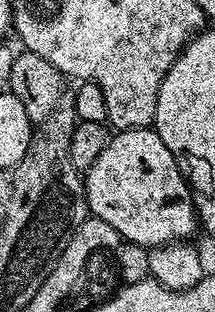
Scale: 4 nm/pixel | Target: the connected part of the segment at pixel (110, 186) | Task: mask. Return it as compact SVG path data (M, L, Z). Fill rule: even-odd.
M152 127L116 131L83 181L89 212L114 228L123 242L151 249L191 240L191 235L198 231L192 189L178 169L174 153L166 149L162 137Z

